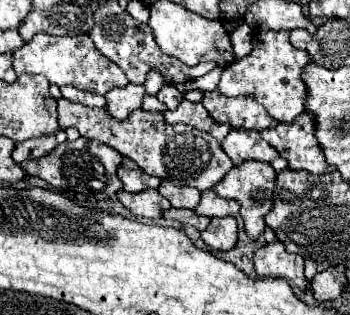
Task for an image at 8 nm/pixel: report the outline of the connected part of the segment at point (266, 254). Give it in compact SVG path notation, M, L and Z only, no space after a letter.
M280 240L256 250L254 266L260 278L282 278L300 290L310 290L310 280L304 276L304 260L298 254L286 252Z

